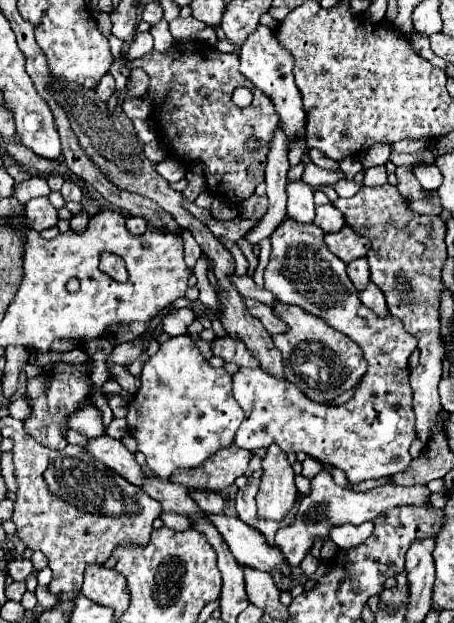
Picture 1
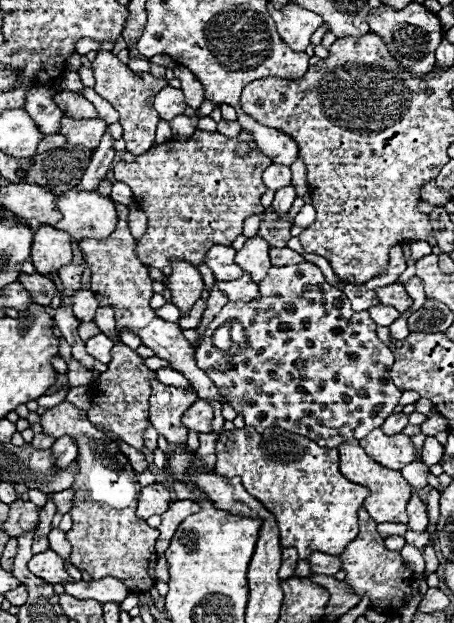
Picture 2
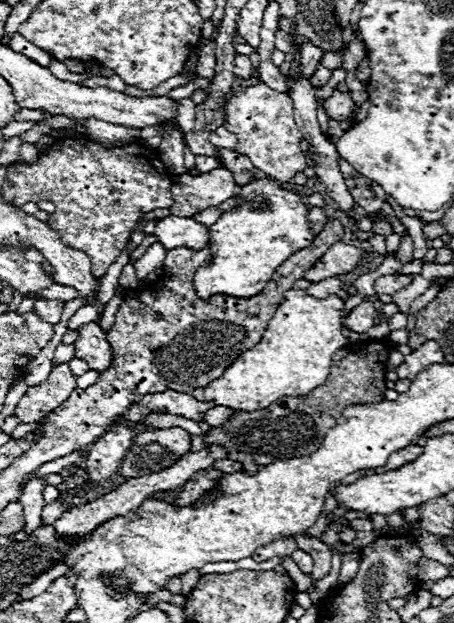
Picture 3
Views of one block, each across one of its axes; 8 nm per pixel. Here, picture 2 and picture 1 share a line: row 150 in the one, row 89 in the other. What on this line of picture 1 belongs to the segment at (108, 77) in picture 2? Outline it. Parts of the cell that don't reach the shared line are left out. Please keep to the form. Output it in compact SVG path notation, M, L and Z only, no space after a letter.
M132 70L130 78L128 78L128 98L140 98L144 92L148 90L148 76L142 70Z

